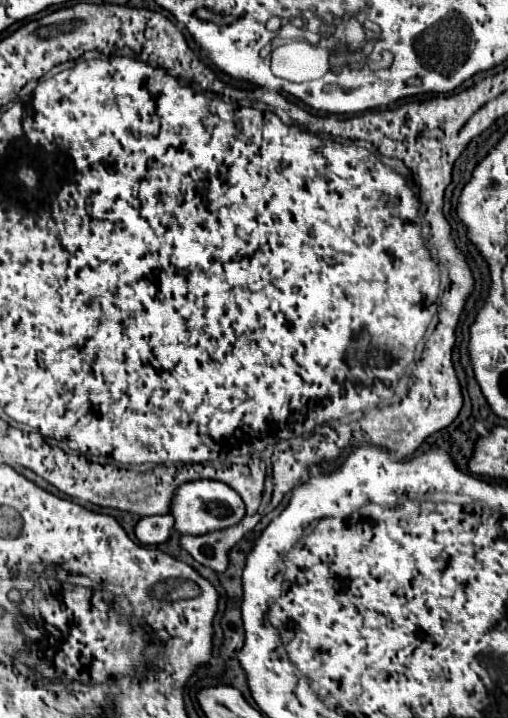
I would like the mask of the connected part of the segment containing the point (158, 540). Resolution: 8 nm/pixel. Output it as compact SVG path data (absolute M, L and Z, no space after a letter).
M170 514L144 516L136 522L134 534L142 544L162 544L170 538L172 526L174 526L174 518Z

